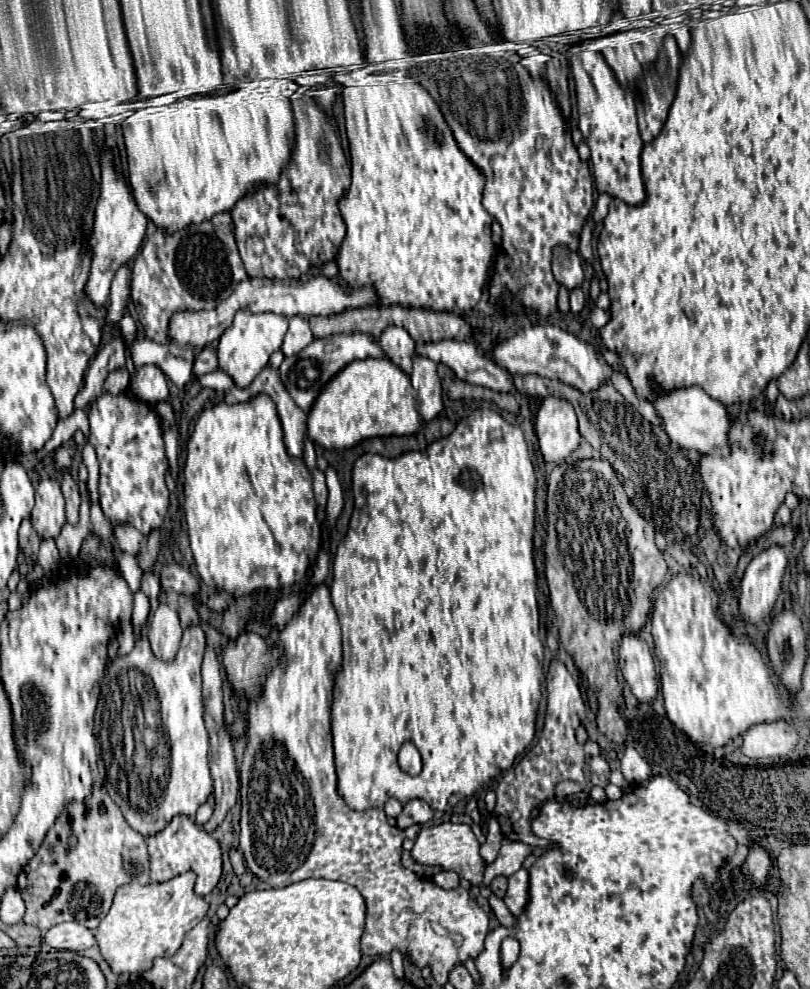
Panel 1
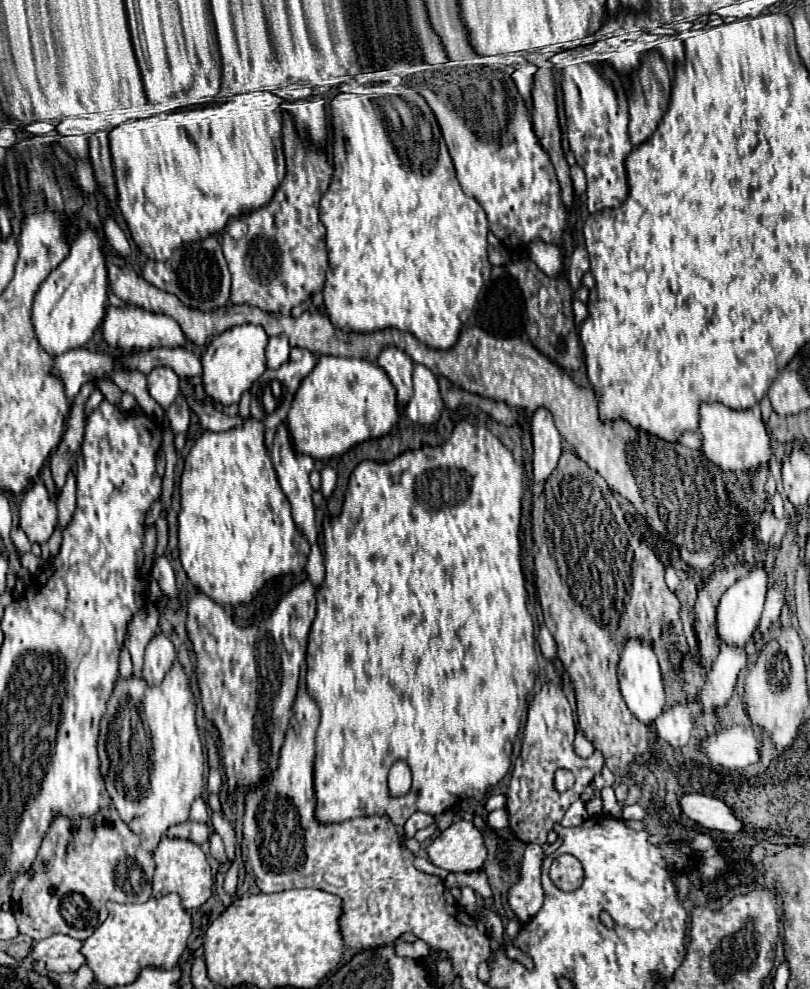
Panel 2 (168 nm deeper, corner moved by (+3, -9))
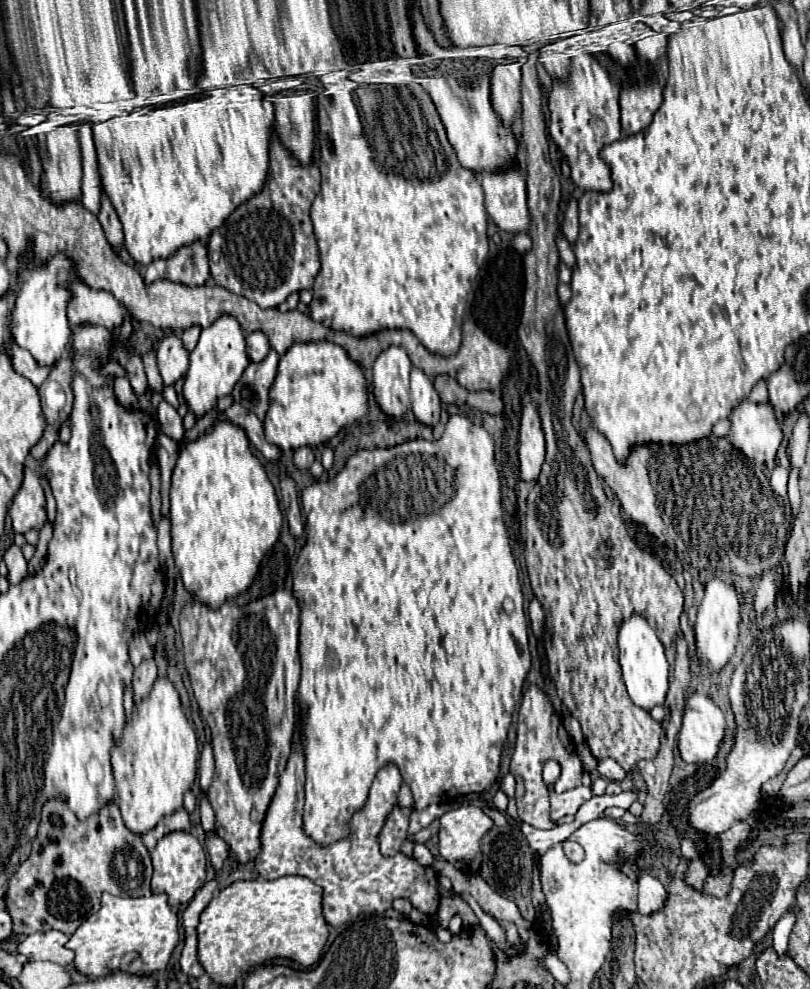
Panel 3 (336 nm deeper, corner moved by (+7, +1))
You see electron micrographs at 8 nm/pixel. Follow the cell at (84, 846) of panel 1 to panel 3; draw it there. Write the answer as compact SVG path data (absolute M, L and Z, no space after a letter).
M50 799L42 807L42 819L38 827L38 835L32 843L30 857L18 867L18 871L10 877L8 891L4 895L6 911L12 917L12 933L14 935L32 935L34 931L62 931L72 935L90 915L100 909L100 895L108 891L116 897L144 897L150 895L150 877L152 863L150 853L144 847L140 835L132 833L122 817L116 803L102 807L96 815L80 821L62 799Z

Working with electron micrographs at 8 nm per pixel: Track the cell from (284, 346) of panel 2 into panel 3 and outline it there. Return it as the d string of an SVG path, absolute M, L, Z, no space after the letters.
M254 331L254 333L246 335L246 355L250 361L254 361L254 363L262 361L268 355L268 351L270 351L270 345L268 345L264 333Z

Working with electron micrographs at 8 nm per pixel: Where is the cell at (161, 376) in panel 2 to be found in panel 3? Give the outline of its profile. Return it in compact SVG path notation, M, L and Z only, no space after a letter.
M174 333L166 335L158 345L158 369L164 379L164 385L174 385L174 381L184 377L188 365L190 353L186 351L182 339Z

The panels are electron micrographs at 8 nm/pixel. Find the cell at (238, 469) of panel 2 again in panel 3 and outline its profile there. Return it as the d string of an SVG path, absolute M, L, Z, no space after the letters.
M220 419L196 441L190 441L176 461L170 489L170 521L172 521L172 555L182 583L198 603L212 609L226 599L244 593L254 581L266 551L280 539L282 513L276 491L266 477L264 467L252 455L246 433L226 419Z

